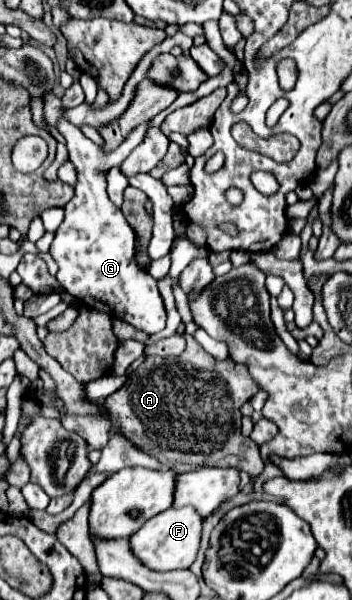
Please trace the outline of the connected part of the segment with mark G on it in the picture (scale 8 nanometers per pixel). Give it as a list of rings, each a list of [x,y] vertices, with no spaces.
[[[65,116],[59,118],[57,130],[67,142],[69,158],[77,168],[79,182],[75,184],[75,196],[65,206],[65,220],[59,226],[59,232],[55,232],[49,254],[59,266],[57,280],[81,302],[81,306],[101,308],[113,318],[123,320],[137,330],[155,334],[167,320],[157,280],[139,268],[135,260],[135,232],[125,220],[123,212],[107,198],[105,192],[105,170],[119,166],[131,154],[131,150],[143,140],[149,124],[151,122],[139,124],[127,136],[127,140],[117,150],[113,150],[113,154],[105,154]]]

